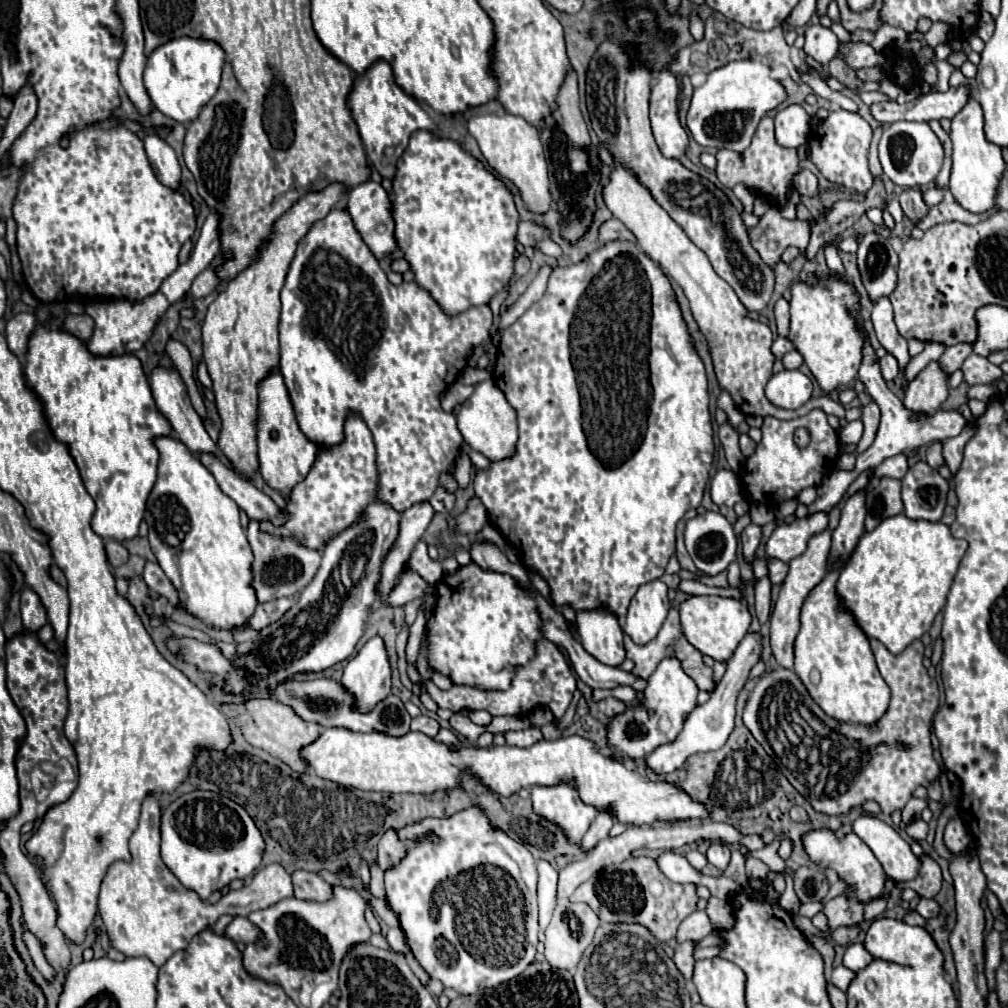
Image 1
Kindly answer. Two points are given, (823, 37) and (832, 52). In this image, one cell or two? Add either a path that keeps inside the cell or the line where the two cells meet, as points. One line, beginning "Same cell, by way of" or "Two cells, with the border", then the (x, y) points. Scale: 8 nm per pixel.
Same cell, by way of (825, 45)

